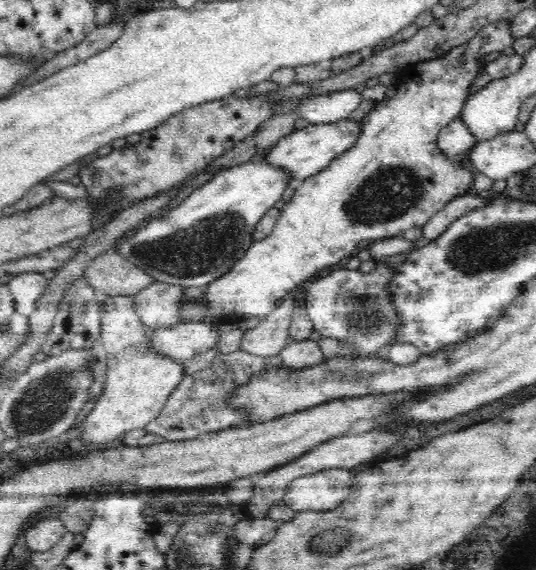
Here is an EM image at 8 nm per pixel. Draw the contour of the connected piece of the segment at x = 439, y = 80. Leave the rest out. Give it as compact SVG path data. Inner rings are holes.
M510 19L485 25L476 37L456 45L444 57L428 59L407 65L408 79L396 85L396 95L379 103L361 121L361 132L356 143L316 175L297 183L292 198L279 210L279 218L272 233L247 249L244 257L216 281L204 289L204 305L208 308L212 323L236 316L239 319L257 317L264 319L294 289L311 281L315 273L325 267L340 263L341 259L355 254L360 241L377 241L402 235L406 229L421 227L456 196L471 191L474 171L464 158L448 156L436 143L443 127L461 115L470 91L470 85L481 67L482 58L492 51L502 51L514 43L509 25Z

